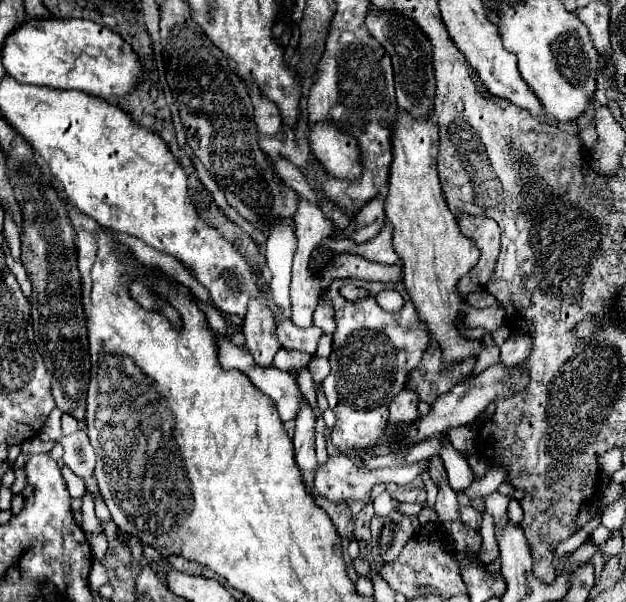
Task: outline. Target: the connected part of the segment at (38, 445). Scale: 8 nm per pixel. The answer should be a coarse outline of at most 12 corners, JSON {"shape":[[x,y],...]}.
{"shape":[[35,436],[21,444],[25,455],[49,452],[56,441]]}

